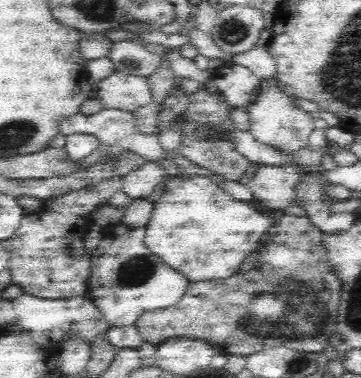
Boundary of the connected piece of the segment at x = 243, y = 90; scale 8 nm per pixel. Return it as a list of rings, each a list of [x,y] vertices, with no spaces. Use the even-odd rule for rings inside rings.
[[[230,63],[217,71],[212,76],[219,92],[223,92],[225,98],[233,108],[245,110],[250,103],[250,93],[258,87],[259,78],[247,67]]]

